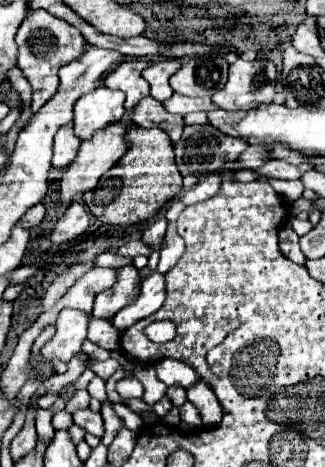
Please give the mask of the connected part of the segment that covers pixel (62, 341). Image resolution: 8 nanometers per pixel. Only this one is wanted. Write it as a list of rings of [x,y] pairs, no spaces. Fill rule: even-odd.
[[[62,309],[56,321],[56,335],[42,347],[44,359],[60,359],[68,363],[80,351],[86,331],[86,313],[78,313],[76,309]]]

